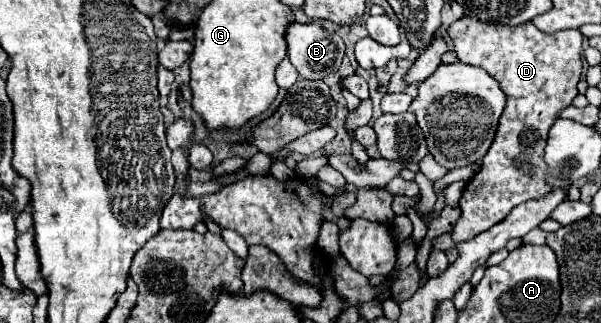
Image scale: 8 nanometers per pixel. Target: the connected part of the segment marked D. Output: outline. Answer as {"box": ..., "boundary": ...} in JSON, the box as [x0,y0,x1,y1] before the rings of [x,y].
{"box":[448,16,584,242],"boundary":[[[464,16],[458,22],[454,22],[448,28],[448,36],[454,42],[454,52],[456,52],[458,60],[462,60],[466,64],[482,66],[484,70],[488,70],[488,74],[494,76],[502,84],[502,90],[508,98],[506,110],[500,118],[496,138],[492,142],[490,150],[486,152],[486,156],[482,158],[482,168],[472,180],[466,182],[464,194],[460,198],[462,216],[452,230],[452,238],[456,242],[462,242],[462,240],[470,240],[470,238],[478,236],[480,232],[488,230],[490,226],[494,226],[498,222],[502,222],[514,206],[534,200],[534,198],[542,198],[552,190],[552,186],[546,182],[548,168],[544,162],[544,146],[546,146],[548,130],[554,124],[554,118],[558,116],[558,112],[564,106],[570,106],[574,96],[578,94],[576,84],[578,84],[580,72],[582,72],[580,50],[582,50],[584,36],[580,34],[580,30],[562,30],[562,32],[546,34],[546,32],[540,32],[532,22],[526,22],[522,26],[480,24],[476,18],[470,18],[470,16]]]}

